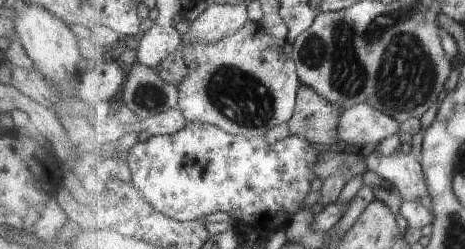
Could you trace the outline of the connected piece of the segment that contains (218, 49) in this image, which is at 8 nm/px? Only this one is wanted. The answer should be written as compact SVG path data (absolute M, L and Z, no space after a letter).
M252 20L236 34L210 45L182 44L184 60L189 68L188 76L179 88L178 108L187 122L203 122L220 127L231 135L247 139L266 136L278 124L288 122L295 115L297 94L303 82L297 73L297 61L293 57L293 44L287 39L277 39L266 34L260 25Z

